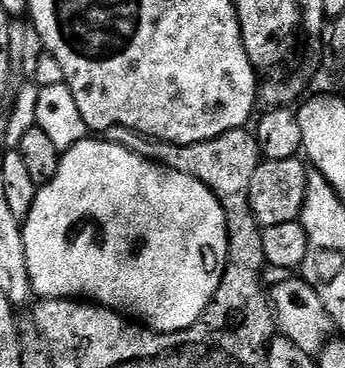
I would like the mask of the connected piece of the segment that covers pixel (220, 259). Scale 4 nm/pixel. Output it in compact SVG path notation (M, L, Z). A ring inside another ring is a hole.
M84 139L78 141L73 148L66 150L60 156L59 169L56 170L51 181L38 186L31 210L22 222L23 255L27 278L31 284L31 292L39 299L82 299L88 303L102 305L105 309L112 309L148 329L157 333L176 333L182 329L193 327L201 319L205 307L209 305L223 274L223 267L227 260L227 220L221 203L195 177L181 175L181 171L167 169L164 165L156 165L146 157L137 155L125 147L115 145L106 139Z

